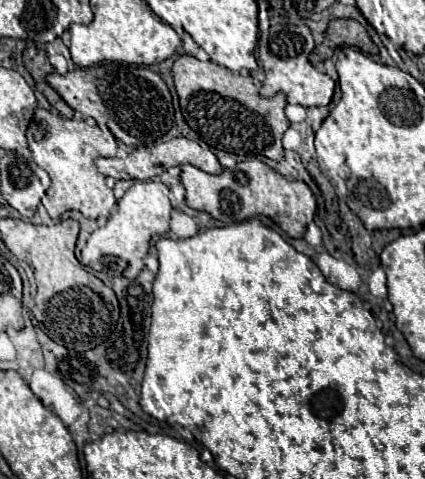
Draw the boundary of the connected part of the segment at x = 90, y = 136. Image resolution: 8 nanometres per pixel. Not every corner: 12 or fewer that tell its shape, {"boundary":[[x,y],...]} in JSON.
{"boundary":[[35,109],[27,141],[59,211],[109,217],[97,125]]}

